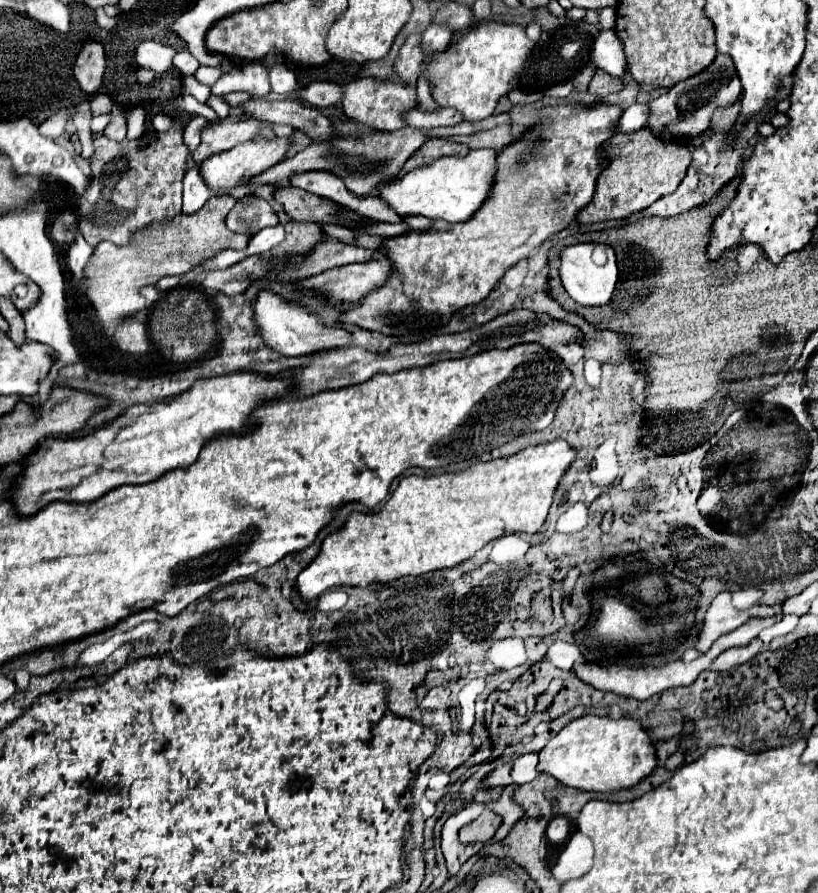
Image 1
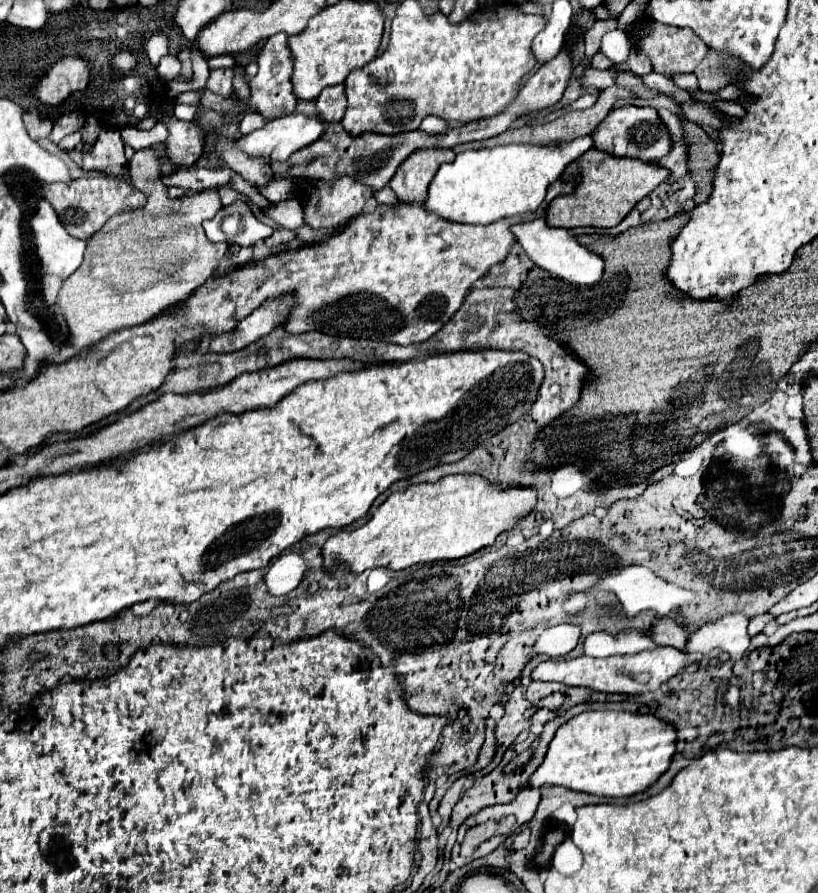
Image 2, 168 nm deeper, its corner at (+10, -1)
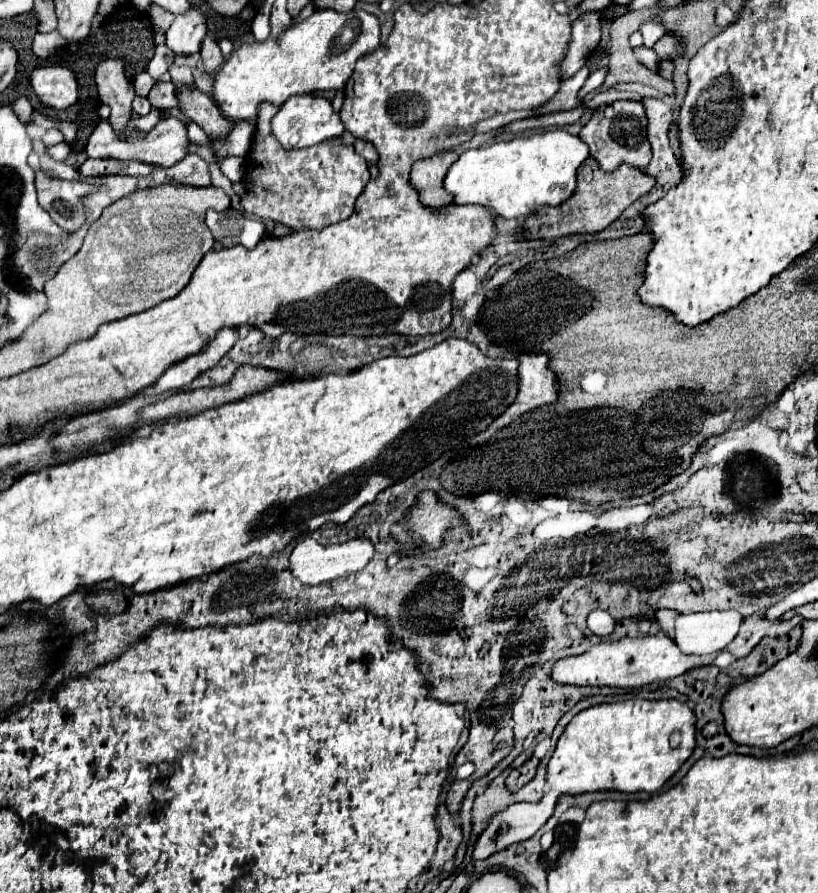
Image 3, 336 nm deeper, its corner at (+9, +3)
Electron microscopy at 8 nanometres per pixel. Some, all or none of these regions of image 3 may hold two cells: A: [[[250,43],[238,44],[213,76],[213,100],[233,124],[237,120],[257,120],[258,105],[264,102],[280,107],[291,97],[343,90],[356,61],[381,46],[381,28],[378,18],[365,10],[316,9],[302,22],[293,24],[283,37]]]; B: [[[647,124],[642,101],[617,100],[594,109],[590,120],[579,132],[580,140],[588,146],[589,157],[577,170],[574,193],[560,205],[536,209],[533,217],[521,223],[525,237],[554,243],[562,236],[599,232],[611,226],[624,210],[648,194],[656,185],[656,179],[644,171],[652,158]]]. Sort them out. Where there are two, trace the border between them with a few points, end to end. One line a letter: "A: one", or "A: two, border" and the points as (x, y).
A: one
B: two, border (589, 157), (593, 157), (606, 171), (614, 169), (623, 162), (643, 170)

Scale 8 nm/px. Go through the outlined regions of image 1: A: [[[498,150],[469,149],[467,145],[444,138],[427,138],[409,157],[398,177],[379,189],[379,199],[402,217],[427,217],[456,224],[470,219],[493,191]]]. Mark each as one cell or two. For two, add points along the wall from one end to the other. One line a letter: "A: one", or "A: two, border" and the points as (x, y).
A: two, border (470, 150), (463, 155), (439, 156), (428, 163), (416, 166), (402, 177), (398, 177)

